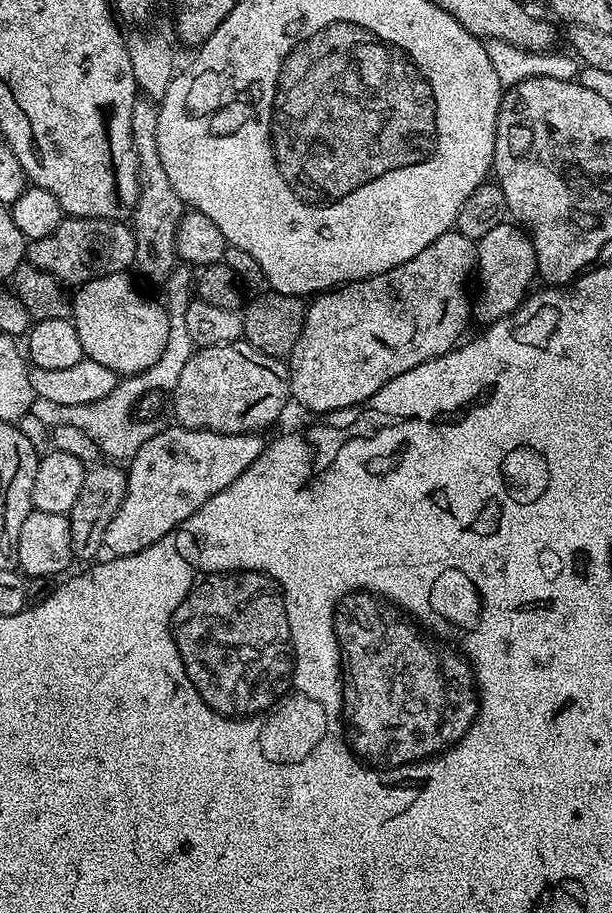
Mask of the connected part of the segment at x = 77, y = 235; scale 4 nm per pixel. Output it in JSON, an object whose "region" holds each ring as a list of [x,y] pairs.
{"region":[[[74,216],[61,220],[58,230],[54,234],[46,234],[46,238],[38,238],[31,241],[26,248],[27,263],[38,266],[40,270],[46,270],[61,285],[79,286],[88,280],[102,278],[106,274],[118,274],[128,272],[136,263],[136,236],[131,227],[122,220],[103,220],[102,218],[82,218]]]}

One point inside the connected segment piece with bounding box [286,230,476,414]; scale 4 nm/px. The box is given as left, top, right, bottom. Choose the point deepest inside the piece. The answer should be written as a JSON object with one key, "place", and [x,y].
{"place":[355,337]}

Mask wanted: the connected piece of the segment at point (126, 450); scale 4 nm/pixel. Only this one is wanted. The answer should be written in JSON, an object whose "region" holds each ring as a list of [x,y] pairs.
{"region":[[[180,262],[158,286],[158,292],[160,292],[158,302],[164,306],[164,312],[170,322],[170,331],[166,338],[166,348],[154,366],[150,366],[148,370],[139,372],[137,375],[119,379],[114,390],[96,402],[77,406],[58,406],[56,402],[36,396],[29,413],[38,417],[50,428],[61,426],[82,430],[90,440],[97,444],[98,449],[107,459],[118,462],[130,460],[160,429],[158,424],[155,425],[150,421],[153,419],[136,420],[134,418],[135,406],[137,408],[145,395],[153,395],[163,392],[162,390],[172,391],[176,387],[179,375],[182,374],[183,367],[195,351],[195,344],[190,338],[190,330],[186,325],[187,307],[194,298],[195,277],[195,267]]]}

